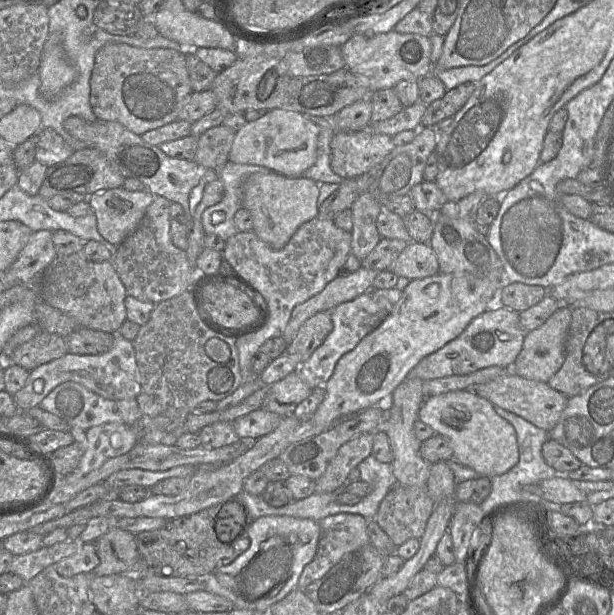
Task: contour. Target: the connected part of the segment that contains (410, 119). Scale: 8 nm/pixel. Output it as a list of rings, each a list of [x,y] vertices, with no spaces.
[[[418,101],[409,107],[403,108],[399,113],[387,120],[370,123],[368,128],[374,133],[385,134],[391,137],[406,130],[418,131],[426,108],[427,105]]]

